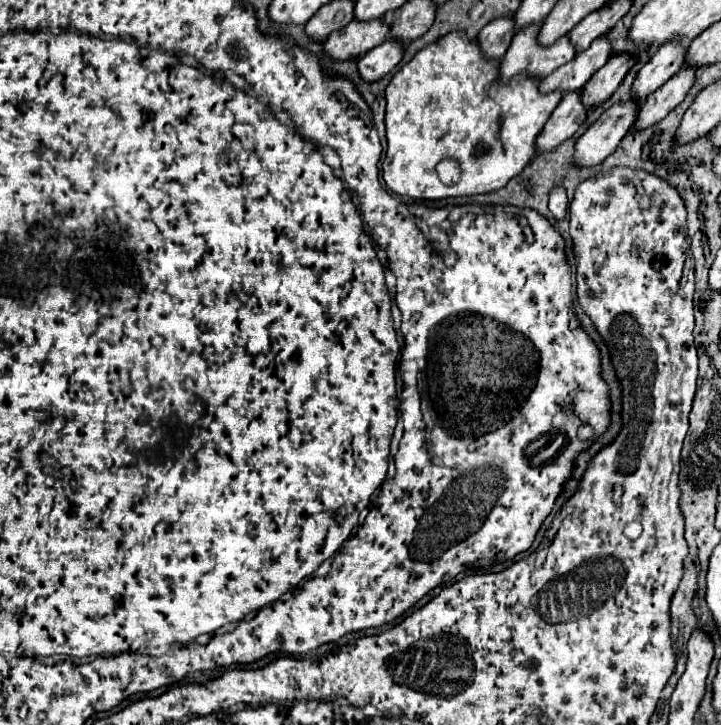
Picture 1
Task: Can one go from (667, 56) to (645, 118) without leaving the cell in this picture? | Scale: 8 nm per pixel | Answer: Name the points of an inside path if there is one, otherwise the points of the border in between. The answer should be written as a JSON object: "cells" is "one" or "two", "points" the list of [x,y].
{"cells":"two","points":[[638,105],[642,104],[648,95],[657,91],[668,79],[674,77],[685,66]]}

